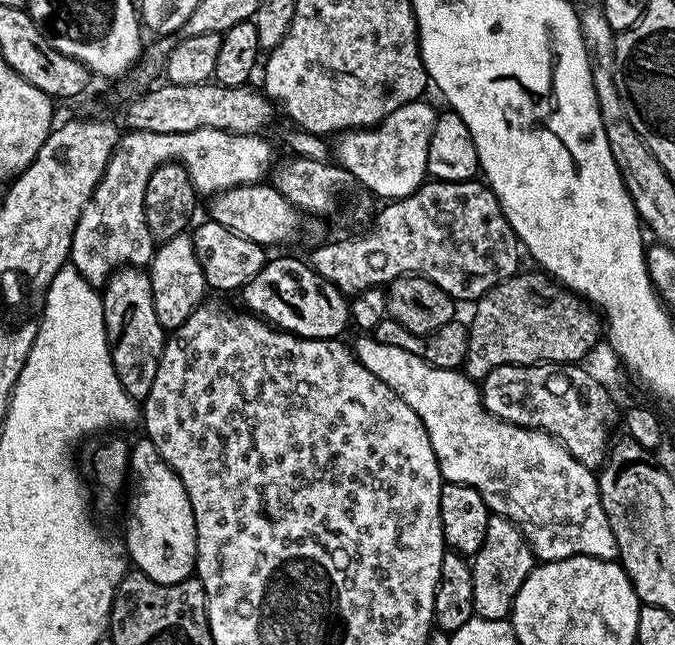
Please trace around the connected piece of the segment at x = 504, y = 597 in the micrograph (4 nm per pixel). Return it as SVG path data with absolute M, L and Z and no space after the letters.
M489 515L486 542L482 542L470 563L474 582L473 613L487 620L505 619L511 613L512 603L522 582L526 582L534 567L534 553L528 539L520 532L519 527L505 516Z

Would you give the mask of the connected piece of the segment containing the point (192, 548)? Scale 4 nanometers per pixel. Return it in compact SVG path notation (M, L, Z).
M140 438L130 448L130 492L132 488L132 509L128 512L128 533L123 543L126 555L134 565L135 571L146 574L159 584L177 584L189 579L196 566L196 523L190 498L178 478L178 474L158 454L154 442Z

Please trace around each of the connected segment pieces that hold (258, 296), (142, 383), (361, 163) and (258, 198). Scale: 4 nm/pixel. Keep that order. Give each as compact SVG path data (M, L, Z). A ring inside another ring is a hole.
M280 256L277 260L269 259L264 269L249 284L244 285L242 295L244 295L243 307L247 311L259 316L261 320L267 320L272 327L282 332L292 332L307 340L334 340L343 337L344 327L349 327L350 324L349 297L340 292L338 286L326 282L322 274L313 270L311 263L304 261L303 264L292 256Z
M119 268L102 288L104 301L104 329L108 331L108 348L112 351L114 374L122 382L122 390L130 398L143 402L154 386L154 374L158 374L158 362L166 339L166 329L154 314L152 283L144 268Z
M424 98L411 100L373 127L339 133L335 137L335 163L346 169L361 189L369 188L384 202L401 200L420 191L428 176L430 130L434 130L438 115L437 109L432 109L426 101Z
M271 183L243 184L225 192L217 192L211 197L207 215L217 220L226 230L234 230L234 234L242 234L242 238L250 238L250 242L258 242L265 246L282 244L292 240L300 228L300 216L295 204L291 204Z

